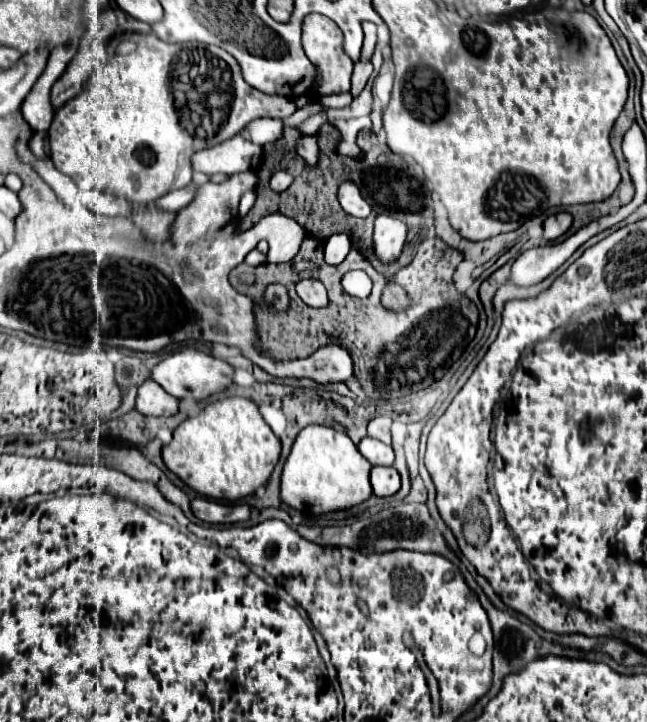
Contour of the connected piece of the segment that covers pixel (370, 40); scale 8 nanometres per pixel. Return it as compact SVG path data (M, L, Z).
M364 22L362 28L364 28L364 46L362 46L362 56L364 56L364 58L370 58L372 52L374 52L374 46L376 46L376 26L374 26L372 22Z

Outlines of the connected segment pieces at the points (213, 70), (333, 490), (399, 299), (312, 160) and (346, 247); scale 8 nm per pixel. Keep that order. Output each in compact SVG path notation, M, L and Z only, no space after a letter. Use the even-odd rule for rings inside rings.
M122 32L110 38L106 50L106 62L94 70L76 98L56 110L48 130L50 160L62 174L70 176L78 188L96 186L144 206L192 182L190 156L196 150L216 146L236 136L254 118L288 118L296 112L294 100L268 96L246 84L240 64L218 46L200 42L168 44L154 34ZM122 42L132 42L130 52L122 52Z
M306 426L296 436L282 472L282 502L298 512L328 514L348 510L372 496L370 464L344 432L328 426Z
M388 282L386 288L384 288L384 294L382 294L382 306L390 312L398 312L398 310L402 312L410 306L410 298L400 284Z
M304 136L298 142L298 154L308 162L308 164L316 164L318 160L318 144L316 144L316 136Z
M334 234L324 242L324 260L326 264L340 264L350 252L350 238L346 234Z

